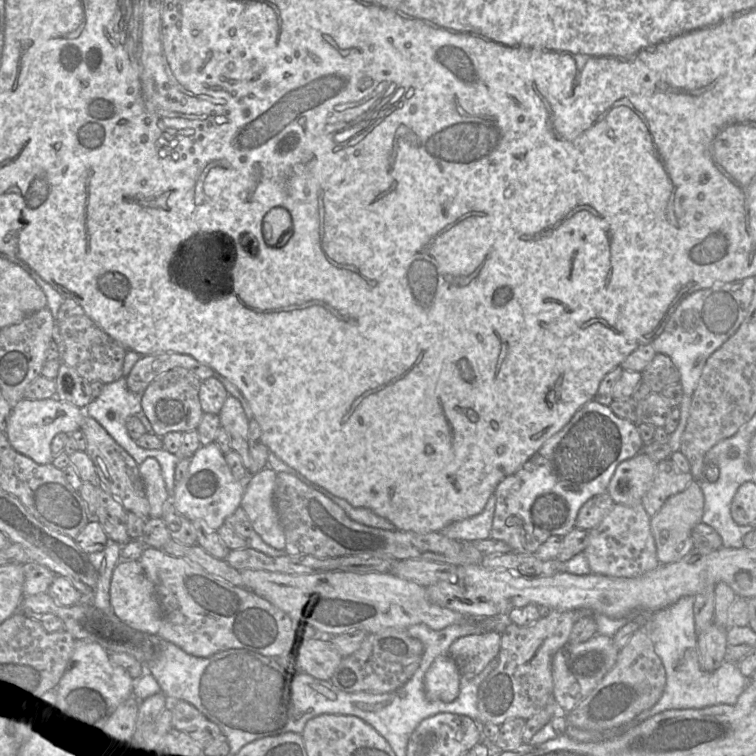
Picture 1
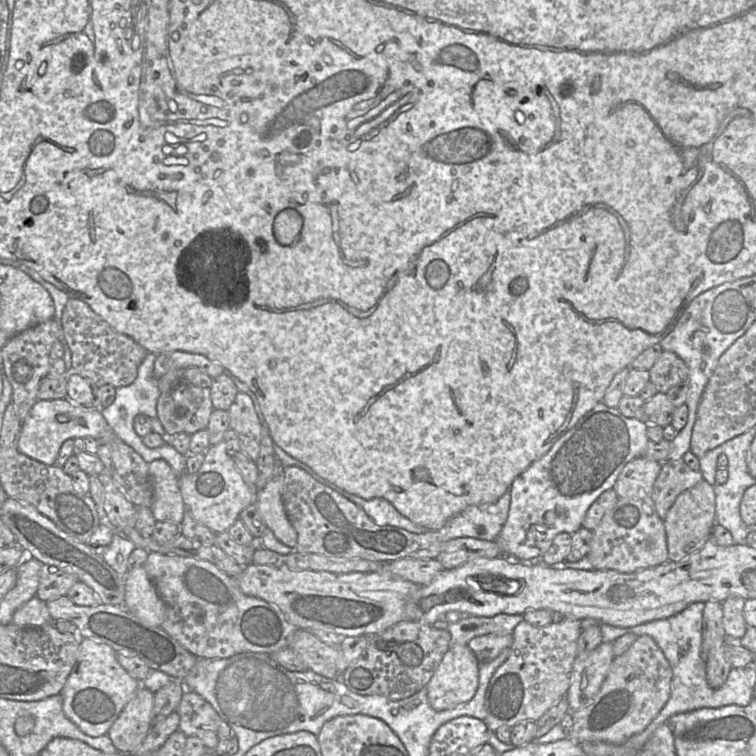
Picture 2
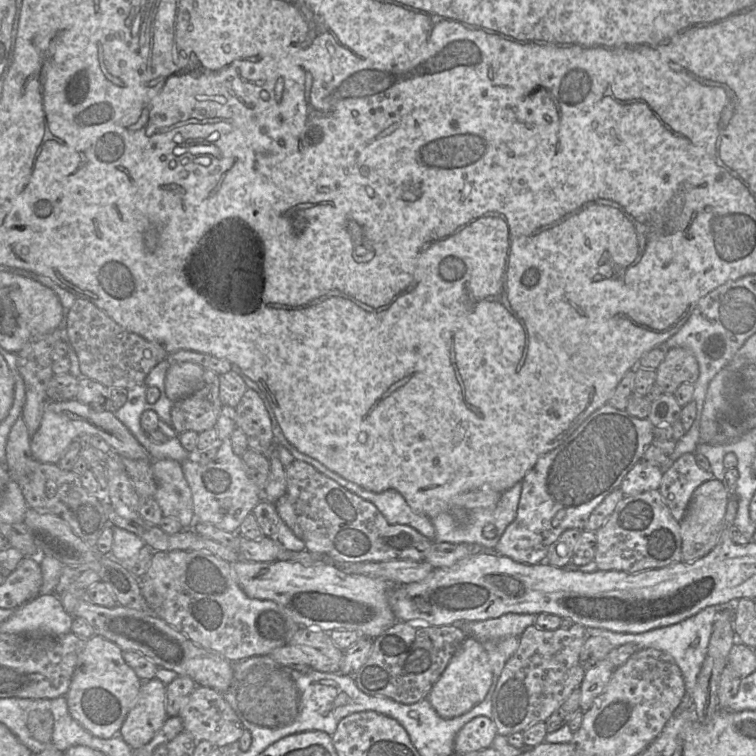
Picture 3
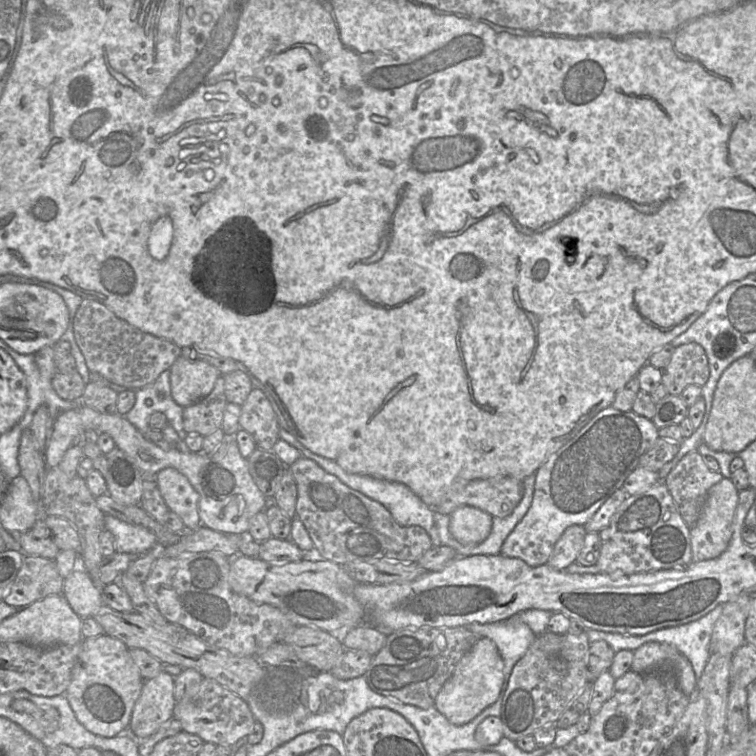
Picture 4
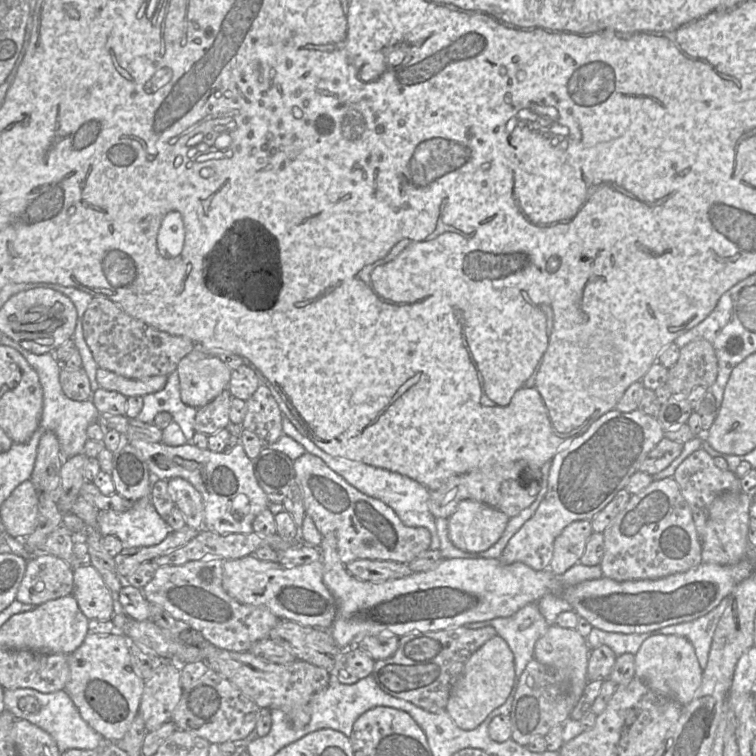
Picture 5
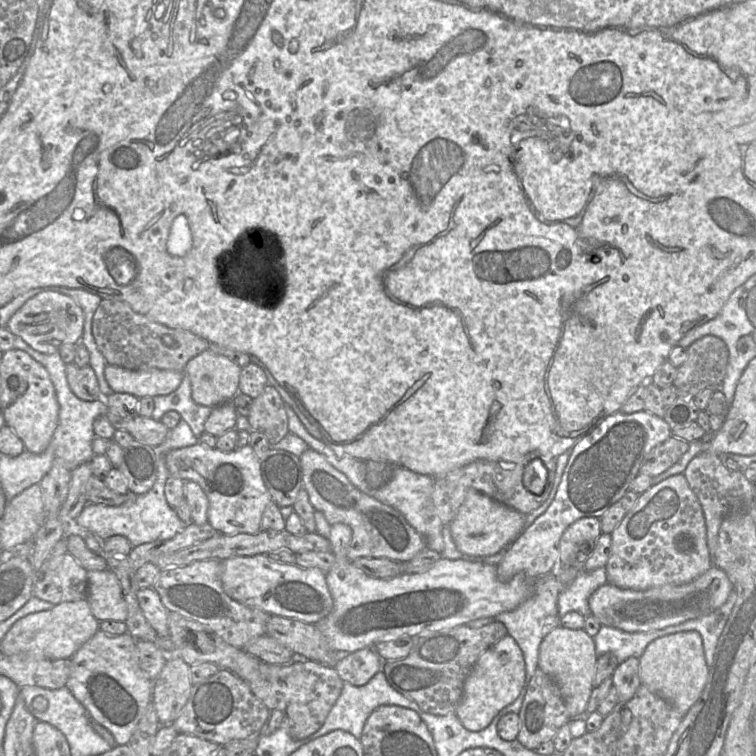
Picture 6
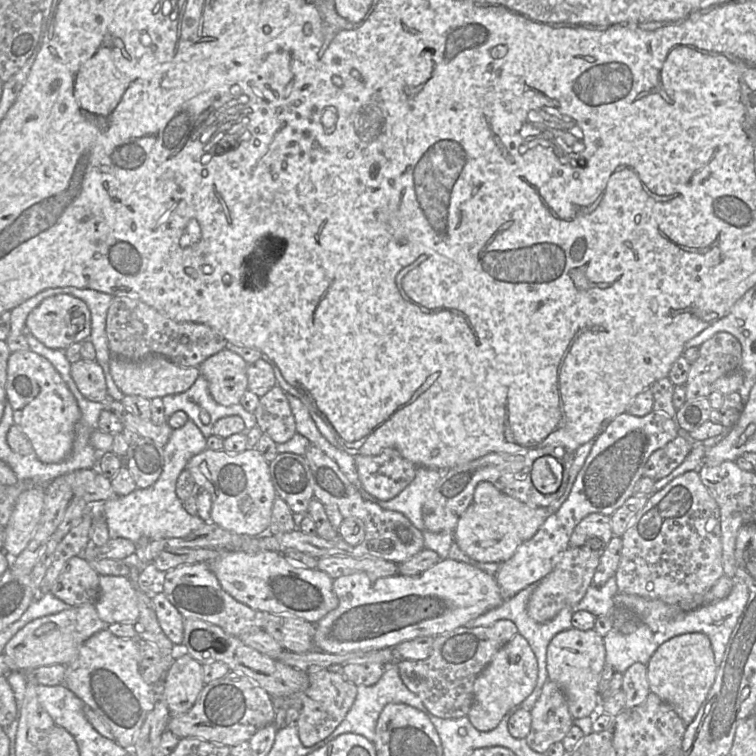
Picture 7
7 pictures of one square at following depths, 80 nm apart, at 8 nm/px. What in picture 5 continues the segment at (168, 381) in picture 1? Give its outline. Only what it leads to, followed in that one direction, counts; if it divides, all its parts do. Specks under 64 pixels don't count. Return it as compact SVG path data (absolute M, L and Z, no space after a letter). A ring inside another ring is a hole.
M228 389L224 390L214 400L198 408L194 429L198 433L212 435L226 428L230 423L229 412L232 396Z

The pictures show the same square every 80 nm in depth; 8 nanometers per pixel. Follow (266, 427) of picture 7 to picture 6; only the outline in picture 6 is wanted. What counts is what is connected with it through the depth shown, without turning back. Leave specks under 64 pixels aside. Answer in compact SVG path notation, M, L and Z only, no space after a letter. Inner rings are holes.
M270 385L253 399L247 417L250 428L262 432L271 448L290 432L285 401L277 389Z

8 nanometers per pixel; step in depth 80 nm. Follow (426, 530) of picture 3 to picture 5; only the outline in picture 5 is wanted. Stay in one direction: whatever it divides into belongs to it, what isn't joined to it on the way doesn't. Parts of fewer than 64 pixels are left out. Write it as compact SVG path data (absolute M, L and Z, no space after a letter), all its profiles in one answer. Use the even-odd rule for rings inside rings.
M278 403L282 414L282 431L283 434L293 438L301 444L306 452L311 453L325 462L333 471L341 475L349 484L354 486L362 493L379 499L386 505L391 507L399 516L404 525L408 527L424 527L431 534L431 550L438 550L440 547L440 540L437 534L435 517L428 506L429 490L421 483L397 472L392 472L383 468L367 465L362 462L349 460L342 457L334 457L321 450L312 441L306 438L303 434L297 431L290 424L289 416L286 416Z

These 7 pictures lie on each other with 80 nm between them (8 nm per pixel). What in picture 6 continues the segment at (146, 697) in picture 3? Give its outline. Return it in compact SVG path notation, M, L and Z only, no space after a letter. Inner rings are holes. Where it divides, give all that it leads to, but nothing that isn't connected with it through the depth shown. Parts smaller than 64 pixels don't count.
M179 656L167 661L153 681L151 706L162 725L172 724L187 703L193 684L190 665Z

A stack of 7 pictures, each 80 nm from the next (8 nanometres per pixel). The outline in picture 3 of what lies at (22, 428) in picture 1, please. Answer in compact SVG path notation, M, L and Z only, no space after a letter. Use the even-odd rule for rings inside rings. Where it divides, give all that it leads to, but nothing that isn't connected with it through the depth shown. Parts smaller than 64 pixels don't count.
M76 399L46 403L40 426L31 436L31 456L42 463L57 464L68 445L82 434L101 437L113 451L121 456L154 462L147 449L113 412L93 409Z

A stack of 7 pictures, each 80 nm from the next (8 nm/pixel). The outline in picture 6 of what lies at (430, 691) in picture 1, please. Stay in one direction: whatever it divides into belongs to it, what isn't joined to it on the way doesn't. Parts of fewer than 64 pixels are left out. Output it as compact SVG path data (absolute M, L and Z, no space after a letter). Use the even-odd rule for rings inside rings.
M506 635L487 649L475 663L464 681L463 694L454 713L464 728L473 732L481 731L499 711L525 692L527 682L523 653L515 639Z

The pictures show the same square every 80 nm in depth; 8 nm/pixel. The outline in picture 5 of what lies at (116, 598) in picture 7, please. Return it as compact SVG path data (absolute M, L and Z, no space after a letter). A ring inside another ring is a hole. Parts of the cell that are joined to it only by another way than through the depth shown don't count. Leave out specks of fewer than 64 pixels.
M91 564L73 567L72 596L88 619L110 620L115 614L111 591L102 576Z

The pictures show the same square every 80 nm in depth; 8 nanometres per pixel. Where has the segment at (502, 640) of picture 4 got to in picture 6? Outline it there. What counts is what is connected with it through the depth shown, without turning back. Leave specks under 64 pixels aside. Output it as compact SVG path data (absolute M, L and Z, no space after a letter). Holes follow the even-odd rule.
M553 573L543 575L534 580L532 595L515 609L499 613L492 617L476 619L466 625L473 628L482 627L495 621L503 623L507 628L508 635L515 639L523 653L526 677L529 680L539 668L539 646L542 640L553 629L561 626L561 616L558 613L557 599L562 590L563 585Z

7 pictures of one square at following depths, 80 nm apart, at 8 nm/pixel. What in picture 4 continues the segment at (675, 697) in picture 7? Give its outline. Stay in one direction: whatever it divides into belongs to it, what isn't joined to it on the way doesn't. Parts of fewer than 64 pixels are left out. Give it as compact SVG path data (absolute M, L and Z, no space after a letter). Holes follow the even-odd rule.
M648 642L633 653L632 668L639 673L669 669L680 690L690 698L695 696L698 678L691 662L675 647L660 642Z

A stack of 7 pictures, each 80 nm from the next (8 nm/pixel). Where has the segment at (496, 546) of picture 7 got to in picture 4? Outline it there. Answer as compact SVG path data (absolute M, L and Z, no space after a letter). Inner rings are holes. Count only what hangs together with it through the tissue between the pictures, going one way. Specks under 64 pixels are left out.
M460 506L449 517L449 530L462 544L480 543L492 530L493 516L472 506Z

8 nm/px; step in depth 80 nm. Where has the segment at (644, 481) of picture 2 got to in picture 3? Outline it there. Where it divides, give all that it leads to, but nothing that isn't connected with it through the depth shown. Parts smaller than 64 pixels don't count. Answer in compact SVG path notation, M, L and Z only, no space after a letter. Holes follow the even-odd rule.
M640 460L624 477L619 489L624 496L656 490L660 486L662 474L659 466Z

